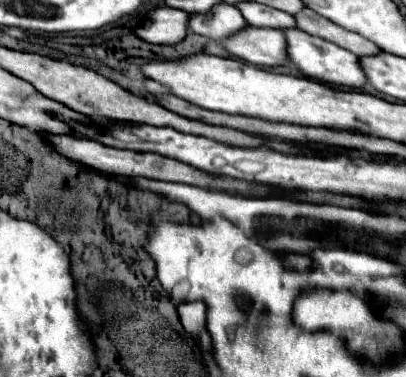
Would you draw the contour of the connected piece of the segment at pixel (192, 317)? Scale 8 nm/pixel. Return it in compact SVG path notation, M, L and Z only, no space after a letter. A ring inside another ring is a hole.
M196 301L196 303L184 303L178 307L178 313L180 313L180 321L184 325L184 329L192 335L196 335L202 343L204 349L210 349L210 339L208 339L208 333L204 329L204 315L206 315L206 307L204 303Z

